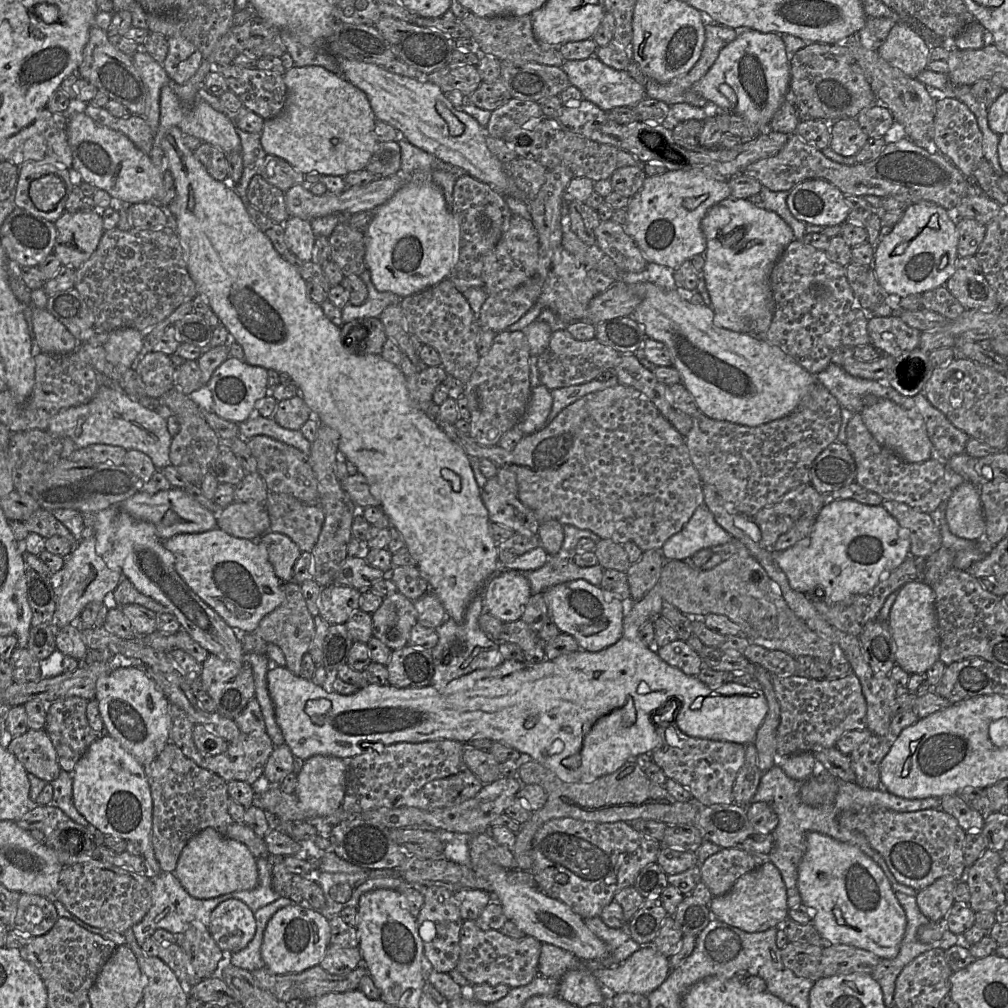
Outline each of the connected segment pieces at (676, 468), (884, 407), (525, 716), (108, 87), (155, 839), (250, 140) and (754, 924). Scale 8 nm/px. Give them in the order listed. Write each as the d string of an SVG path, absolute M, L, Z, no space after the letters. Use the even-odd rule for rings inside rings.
M617 384L604 390L589 393L572 404L565 407L551 422L540 431L524 435L512 451L502 447L482 446L472 437L460 432L454 424L443 419L440 413L440 405L431 402L426 414L446 433L446 435L458 444L469 457L484 458L495 463L498 468L507 468L515 473L518 486L518 499L534 514L539 523L556 520L562 525L573 525L579 529L590 530L601 537L610 539L618 544L627 542L635 543L643 552L661 549L664 543L674 534L678 533L690 520L696 508L704 503L703 482L694 467L686 446L685 438L672 426L654 404L640 391L633 387Z
M877 400L860 412L863 422L876 441L910 463L935 457L934 447L928 438L922 416L915 410L905 409L890 400Z
M659 582L640 600L628 604L627 612L623 620L623 630L620 639L613 645L598 651L588 652L577 650L572 653L563 654L552 660L544 660L540 663L528 663L526 661L506 660L500 666L493 669L476 670L470 674L450 681L443 688L433 686L425 687L396 687L390 684L377 685L369 683L360 688L357 692L349 695L342 695L333 691L330 687L317 685L311 680L305 679L299 675L294 675L286 667L271 665L266 678L270 697L274 704L275 718L280 727L285 743L290 747L293 755L304 762L314 755L329 755L340 757L345 760L361 754L370 745L384 744L390 745L398 742L419 743L431 740L454 740L460 743L467 743L476 739L489 739L493 742L501 742L510 746L520 753L528 754L545 768L552 771L562 781L567 783L591 783L597 778L611 774L621 768L628 760L635 759L640 754L650 754L659 744L659 735L656 729L656 720L665 722L665 716L670 714L668 708L671 706L673 713L670 715L674 724L686 735L695 738L709 739L715 741L734 742L742 745L754 743L758 729L763 723L767 713L768 704L766 697L760 687L748 687L737 683L724 682L717 688L710 688L702 683L696 676L689 676L681 670L667 664L657 654L656 648L647 647L639 637L639 628L645 621L653 621L657 616L661 616L661 610L664 599L661 595ZM579 755L580 765L573 769L562 764L562 760L570 756Z
M96 26L90 29L88 42L83 50L83 60L77 74L102 90L111 100L125 106L132 115L146 112L147 90L133 62L133 57L116 49L108 40L107 31Z
M169 741L159 755L143 767L153 798L152 844L162 871L174 873L187 842L207 827L245 844L255 858L269 856L264 838L257 836L248 825L234 821L229 814L227 781L197 765L176 744Z
M236 127L241 140L241 155L243 161L243 175L238 184L234 186L235 192L241 198L245 208L250 206L247 198L247 188L251 178L258 173L258 169L267 153L260 143L260 133L249 133Z
M771 862L742 875L726 894L713 897L708 908L716 920L747 933L779 927L789 917L786 887L779 870Z

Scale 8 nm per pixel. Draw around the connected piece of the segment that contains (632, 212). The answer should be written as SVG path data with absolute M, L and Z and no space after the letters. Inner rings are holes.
M700 169L667 170L661 175L647 176L638 192L630 198L625 230L635 241L648 263L674 270L693 256L704 254L706 238L701 228L701 221L710 207L730 196L731 191L727 180L716 180Z

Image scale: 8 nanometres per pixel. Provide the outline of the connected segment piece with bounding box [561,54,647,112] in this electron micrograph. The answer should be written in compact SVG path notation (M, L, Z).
M596 54L582 60L565 60L561 67L568 75L570 84L577 87L583 99L609 112L616 107L633 107L647 97L645 86L633 79L627 71L620 71L605 65Z

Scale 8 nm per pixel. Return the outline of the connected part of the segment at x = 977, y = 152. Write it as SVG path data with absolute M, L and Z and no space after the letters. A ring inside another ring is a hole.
M944 97L935 101L931 144L933 149L944 155L969 179L972 178L977 163L983 158L983 135L977 119L964 103L955 98Z

